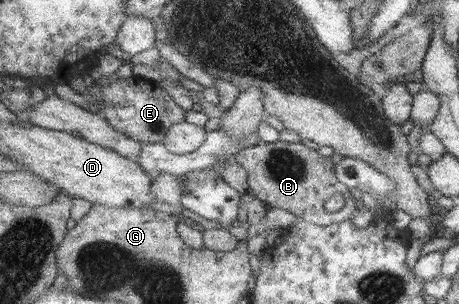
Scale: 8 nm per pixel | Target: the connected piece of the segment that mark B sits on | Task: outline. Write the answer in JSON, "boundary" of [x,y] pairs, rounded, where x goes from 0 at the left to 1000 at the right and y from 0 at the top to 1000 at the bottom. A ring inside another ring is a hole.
{"boundary":[[[569,461],[516,497],[508,526],[538,563],[538,632],[580,668],[584,684],[625,691],[667,730],[708,747],[745,737],[778,701],[773,651],[765,645],[760,615],[734,586],[732,539],[721,516],[699,513],[654,467]],[[730,638],[747,641],[754,671],[739,697],[719,701],[708,691],[708,664]]]}

